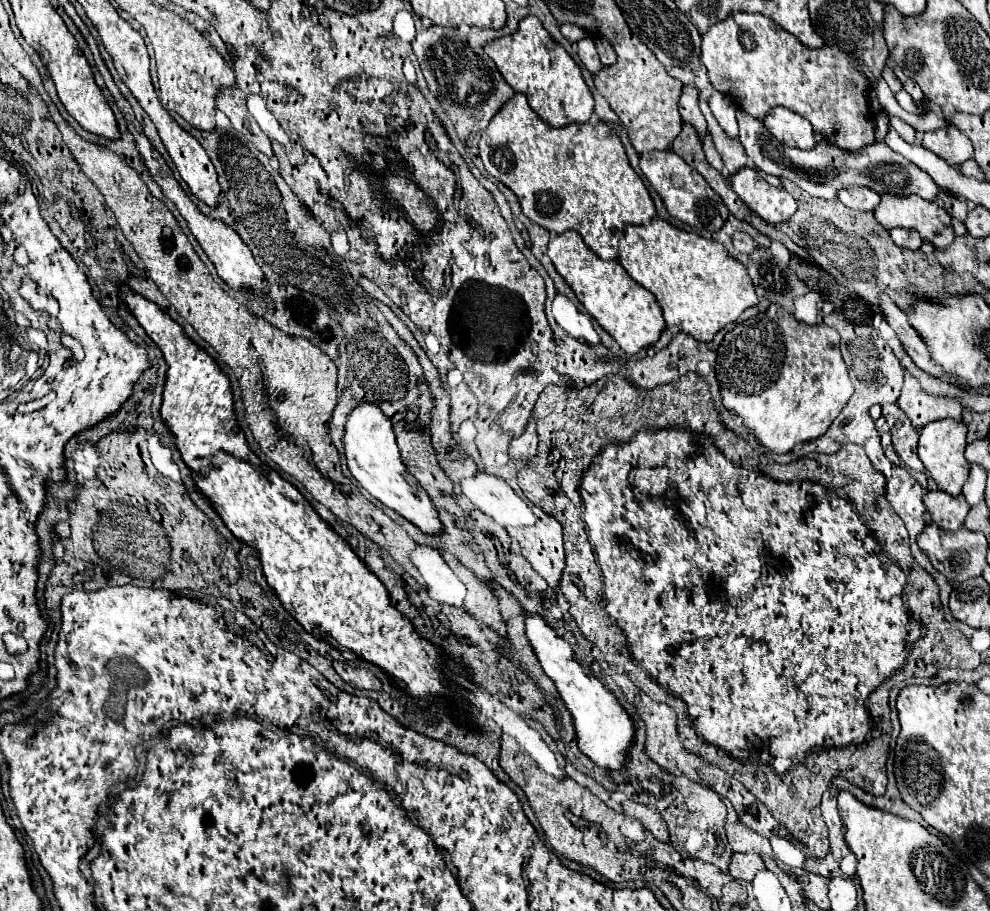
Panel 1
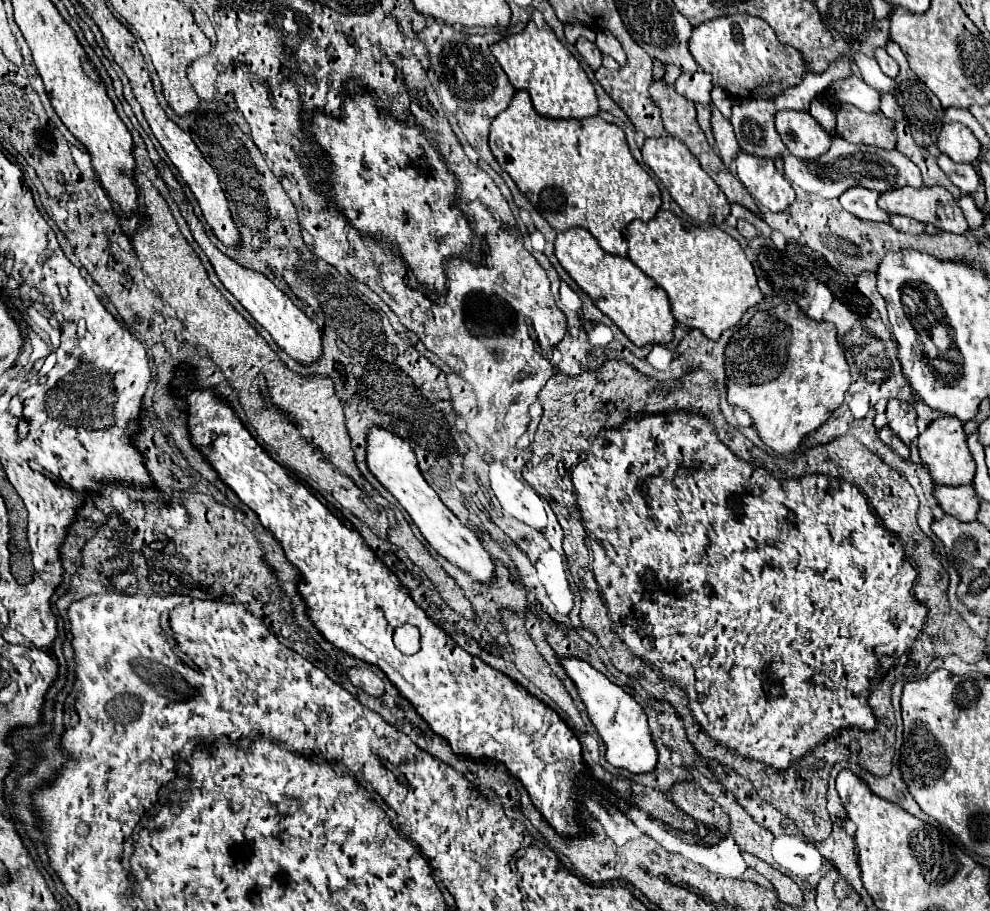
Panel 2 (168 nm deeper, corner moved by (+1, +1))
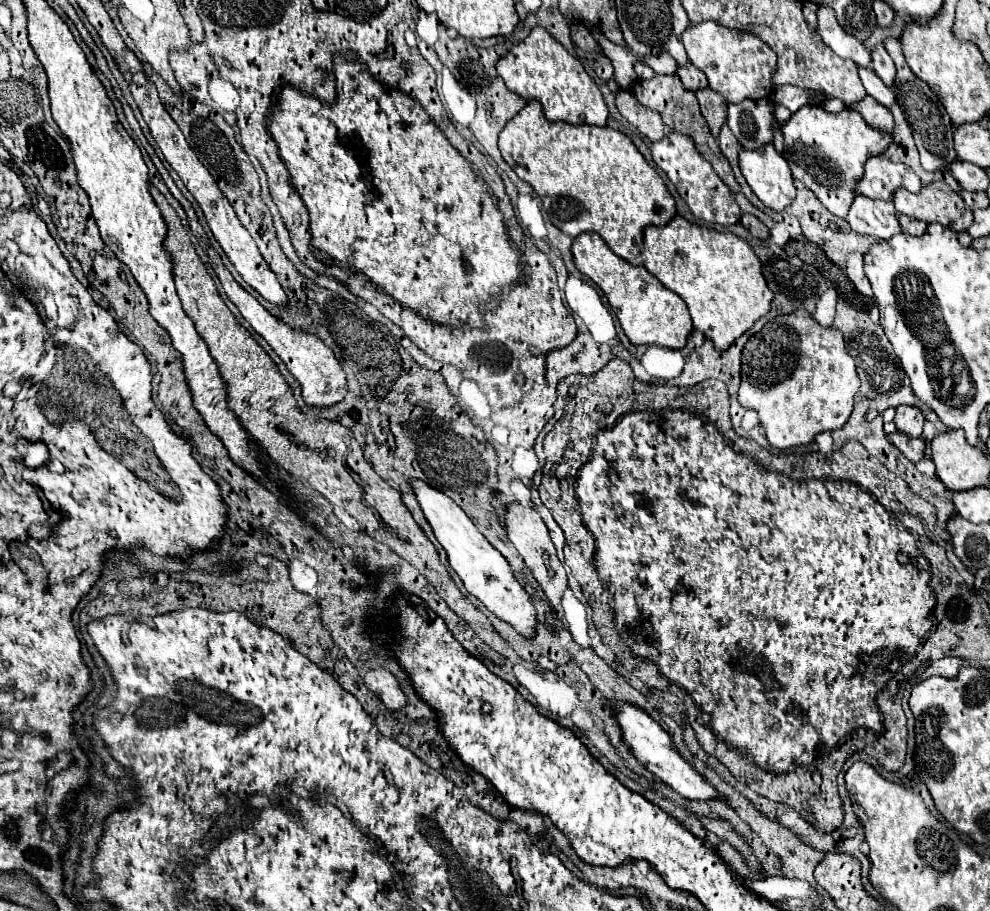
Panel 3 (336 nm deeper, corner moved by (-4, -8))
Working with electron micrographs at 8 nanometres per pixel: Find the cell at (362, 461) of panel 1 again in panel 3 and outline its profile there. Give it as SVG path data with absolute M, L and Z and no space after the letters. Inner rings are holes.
M413 480L411 486L415 490L415 496L417 496L417 500L425 512L425 518L429 520L437 540L447 550L451 568L463 580L467 592L473 594L479 602L483 602L483 606L489 612L493 612L499 620L511 624L521 636L525 636L529 640L535 638L537 636L537 632L535 632L537 616L535 616L533 600L527 594L527 590L521 586L521 582L513 576L513 570L511 570L509 562L501 556L501 552L497 548L493 548L493 544L477 530L477 526L471 522L471 518L449 496L431 488L429 484L423 484L421 480Z

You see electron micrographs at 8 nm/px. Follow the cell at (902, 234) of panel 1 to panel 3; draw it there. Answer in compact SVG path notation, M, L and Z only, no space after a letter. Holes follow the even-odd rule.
M903 214L899 216L899 222L901 222L903 232L907 232L907 234L911 234L911 236L921 236L921 234L925 234L925 230L927 230L927 224L925 224L925 222L907 218L907 216L903 216Z

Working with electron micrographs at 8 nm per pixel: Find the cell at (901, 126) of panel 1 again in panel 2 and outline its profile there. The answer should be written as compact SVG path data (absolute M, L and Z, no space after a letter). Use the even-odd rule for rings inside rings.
M882 95L880 109L882 109L882 113L884 113L892 123L896 123L896 109L898 109L898 103L896 103L894 95Z

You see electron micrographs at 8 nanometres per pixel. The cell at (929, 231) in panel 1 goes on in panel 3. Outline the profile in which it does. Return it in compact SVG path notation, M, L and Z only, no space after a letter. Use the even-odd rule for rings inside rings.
M931 182L913 194L897 190L893 196L895 210L915 220L939 222L955 232L965 232L973 222L973 210L965 206L963 198L945 182Z

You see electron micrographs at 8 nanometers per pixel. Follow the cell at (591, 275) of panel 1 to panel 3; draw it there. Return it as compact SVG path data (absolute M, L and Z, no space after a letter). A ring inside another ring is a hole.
M583 232L573 240L573 258L577 268L589 276L607 296L611 310L617 314L625 336L633 344L657 344L671 350L681 350L693 332L693 322L687 304L669 288L665 288L643 266L633 266L619 258L597 232Z

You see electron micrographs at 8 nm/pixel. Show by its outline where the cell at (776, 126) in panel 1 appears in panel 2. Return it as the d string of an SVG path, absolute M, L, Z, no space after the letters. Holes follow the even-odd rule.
M778 111L776 129L790 153L802 159L816 159L832 143L832 137L812 119L808 111Z

